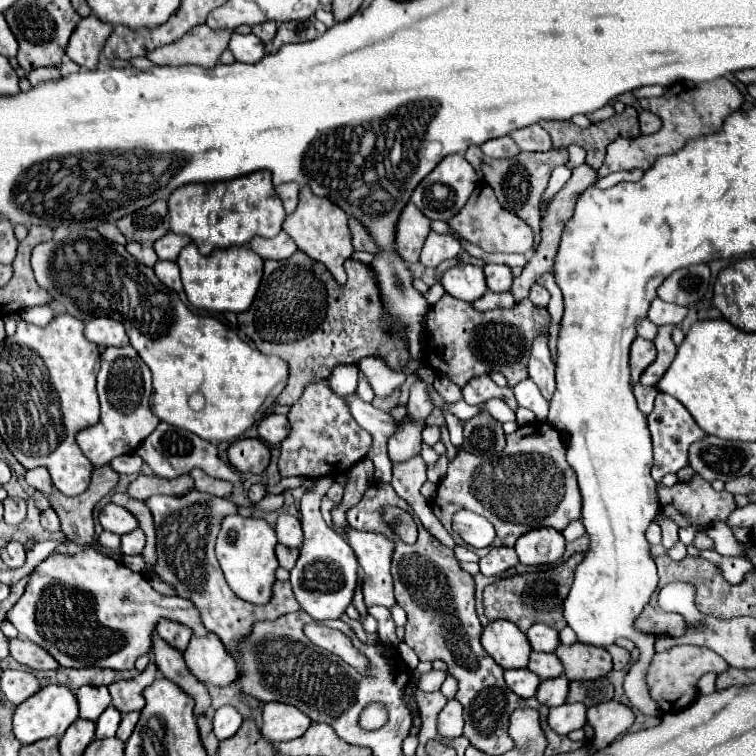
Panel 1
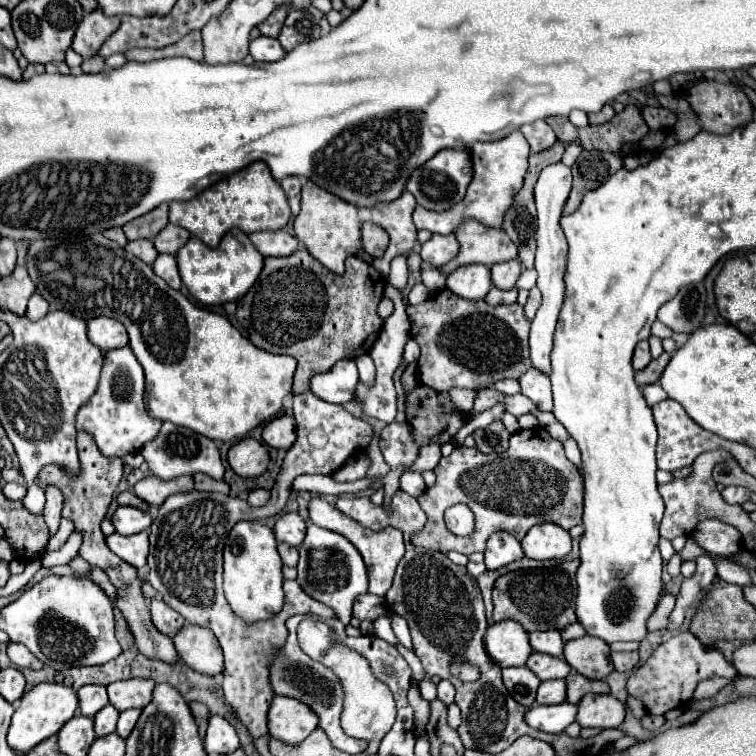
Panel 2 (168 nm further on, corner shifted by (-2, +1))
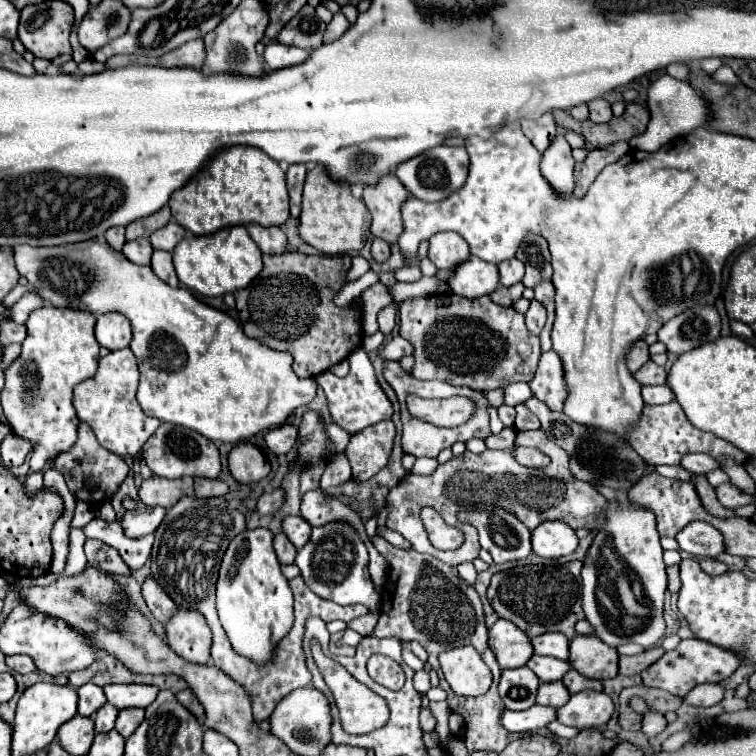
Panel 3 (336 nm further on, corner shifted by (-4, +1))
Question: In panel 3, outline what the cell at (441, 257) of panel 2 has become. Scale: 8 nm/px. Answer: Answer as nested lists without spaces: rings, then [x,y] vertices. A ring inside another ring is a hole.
[[[439,232],[429,240],[429,260],[437,268],[455,268],[469,260],[469,244],[457,232]]]

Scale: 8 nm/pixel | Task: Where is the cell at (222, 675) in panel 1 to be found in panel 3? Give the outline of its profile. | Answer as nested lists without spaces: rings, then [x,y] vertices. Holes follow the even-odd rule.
[[[181,608],[165,624],[169,648],[181,658],[195,664],[207,664],[211,656],[211,630],[199,612],[183,612]]]

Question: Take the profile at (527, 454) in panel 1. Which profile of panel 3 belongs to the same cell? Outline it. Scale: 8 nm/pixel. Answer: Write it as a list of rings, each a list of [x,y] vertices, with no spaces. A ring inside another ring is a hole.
[[[529,430],[529,432],[517,432],[515,448],[529,446],[537,448],[543,454],[551,458],[551,464],[547,468],[525,468],[519,462],[515,462],[513,450],[485,450],[483,454],[465,452],[463,456],[455,456],[445,464],[439,464],[437,470],[429,476],[413,474],[409,472],[389,494],[387,494],[387,522],[385,526],[393,532],[399,532],[403,538],[407,538],[413,544],[413,550],[431,554],[445,564],[457,566],[461,562],[473,562],[479,556],[479,538],[477,530],[471,524],[463,524],[457,520],[457,512],[465,510],[479,510],[485,506],[501,506],[505,510],[511,510],[517,514],[517,518],[529,528],[535,530],[539,524],[547,520],[561,520],[569,524],[573,530],[587,528],[597,530],[605,522],[605,506],[607,500],[587,482],[575,480],[569,470],[569,458],[563,448],[559,448],[553,440],[547,438],[543,430]],[[421,508],[435,508],[447,524],[459,526],[459,530],[465,534],[465,542],[459,550],[443,552],[431,546],[427,538],[427,530],[421,522]]]

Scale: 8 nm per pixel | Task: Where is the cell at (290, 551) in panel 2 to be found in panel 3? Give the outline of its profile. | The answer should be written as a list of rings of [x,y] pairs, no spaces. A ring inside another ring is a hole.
[[[281,532],[281,534],[275,534],[273,538],[273,548],[275,548],[275,554],[279,558],[281,564],[293,564],[295,562],[295,546],[287,540],[287,536]]]

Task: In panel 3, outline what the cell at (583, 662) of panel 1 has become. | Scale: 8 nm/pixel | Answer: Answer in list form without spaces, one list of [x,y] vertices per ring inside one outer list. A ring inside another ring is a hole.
[[[575,636],[571,640],[569,662],[579,674],[595,680],[615,678],[619,674],[617,650],[603,644],[597,636]]]

